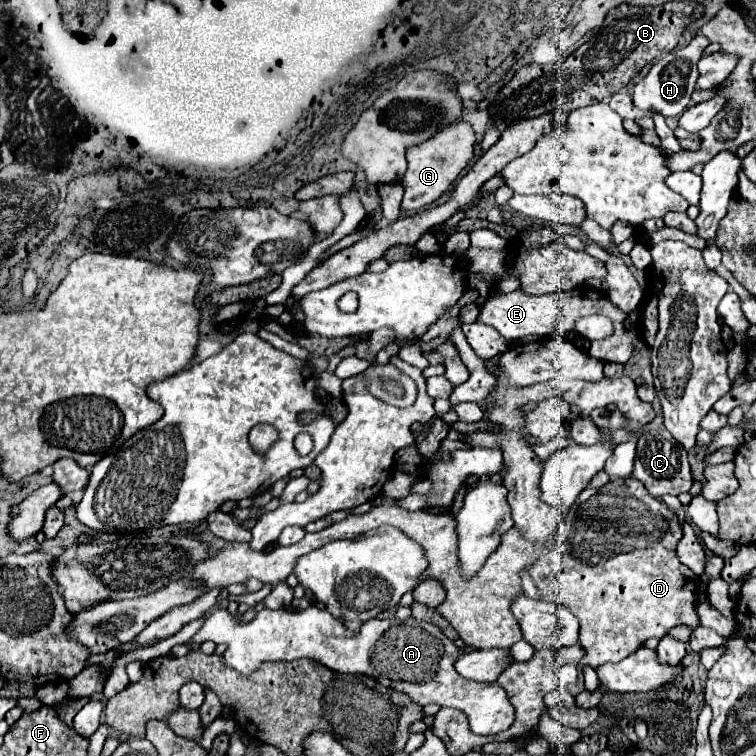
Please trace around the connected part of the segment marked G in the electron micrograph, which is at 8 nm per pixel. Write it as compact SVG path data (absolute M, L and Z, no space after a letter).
M460 120L460 122L440 130L434 138L422 142L420 146L410 148L406 152L408 170L400 182L404 186L402 210L416 212L416 210L426 208L428 204L436 202L450 188L450 184L462 174L462 170L468 166L468 162L472 160L474 144L476 144L476 134L474 134L472 126L466 120Z

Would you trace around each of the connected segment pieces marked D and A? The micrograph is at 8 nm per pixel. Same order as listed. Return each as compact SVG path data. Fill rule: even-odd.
M636 478L608 482L602 488L588 488L576 498L550 546L552 550L564 550L560 552L560 564L556 564L558 568L554 572L554 578L548 578L548 584L538 584L538 592L542 600L564 606L578 618L578 642L586 650L586 656L578 662L580 672L584 666L592 666L596 670L606 662L620 662L636 652L648 638L660 638L660 634L666 636L666 632L674 626L699 625L696 611L698 576L676 556L676 544L680 538L682 528L678 524L678 516L668 506L664 506L664 502L652 498L648 490L636 482ZM656 536L658 542L648 544L648 538ZM622 538L634 538L634 550L622 550ZM642 538L646 542L640 548L640 542L636 540Z
M308 606L306 610L262 608L254 620L242 622L242 614L230 614L224 608L214 610L206 616L202 628L186 642L188 646L200 646L200 642L226 644L224 662L242 674L252 674L258 664L268 660L294 660L312 658L326 664L334 672L368 674L374 676L382 686L394 688L408 694L416 704L440 704L458 708L468 714L470 730L474 734L498 734L512 726L514 706L510 704L506 692L496 684L480 684L462 678L454 670L454 662L460 650L448 640L442 630L430 622L420 622L416 618L400 620L368 620L360 626L356 634L350 634L338 618L334 618L326 608Z

